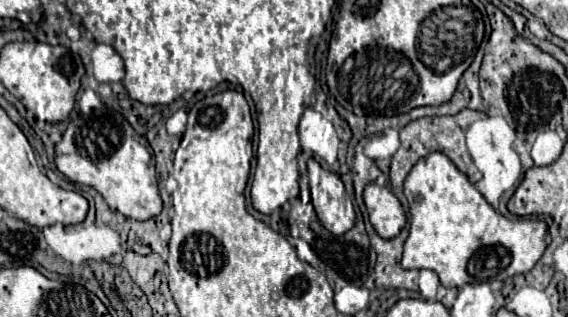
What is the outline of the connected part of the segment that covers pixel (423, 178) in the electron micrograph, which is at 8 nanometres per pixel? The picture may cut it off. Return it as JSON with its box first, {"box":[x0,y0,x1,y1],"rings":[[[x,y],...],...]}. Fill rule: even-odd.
{"box":[404,153,550,287],"rings":[[[430,153],[426,159],[420,159],[404,181],[404,195],[410,205],[410,235],[404,243],[404,269],[430,269],[440,277],[444,287],[462,287],[466,283],[480,281],[504,281],[508,277],[528,273],[550,243],[548,225],[542,219],[517,218],[506,219],[496,213],[488,201],[478,193],[478,189],[462,175],[456,165],[444,153]]]}

